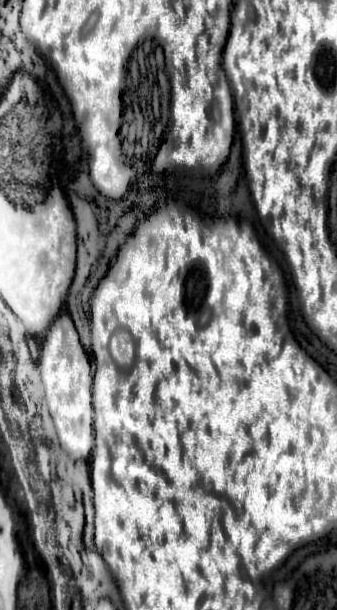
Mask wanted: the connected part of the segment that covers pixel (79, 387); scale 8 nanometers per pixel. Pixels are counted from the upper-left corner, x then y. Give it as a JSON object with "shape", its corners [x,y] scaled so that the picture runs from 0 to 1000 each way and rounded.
{"shape":[[[184,511],[154,528],[113,587],[113,603],[136,643],[136,659],[160,685],[172,721],[184,738],[214,751],[261,751],[279,731],[279,702],[273,702],[273,603],[267,590],[243,570],[237,551],[208,515]]]}

